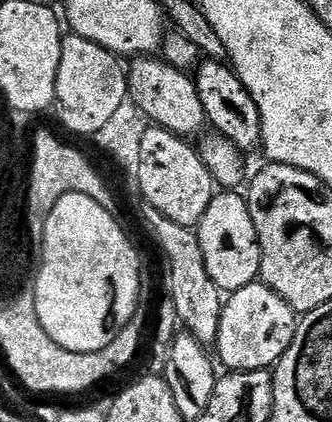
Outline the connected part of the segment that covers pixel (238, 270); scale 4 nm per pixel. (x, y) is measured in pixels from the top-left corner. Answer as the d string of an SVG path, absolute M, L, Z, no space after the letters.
M217 192L195 231L202 248L202 260L206 260L206 272L210 272L210 280L214 280L221 292L241 290L259 279L260 241L243 193Z

